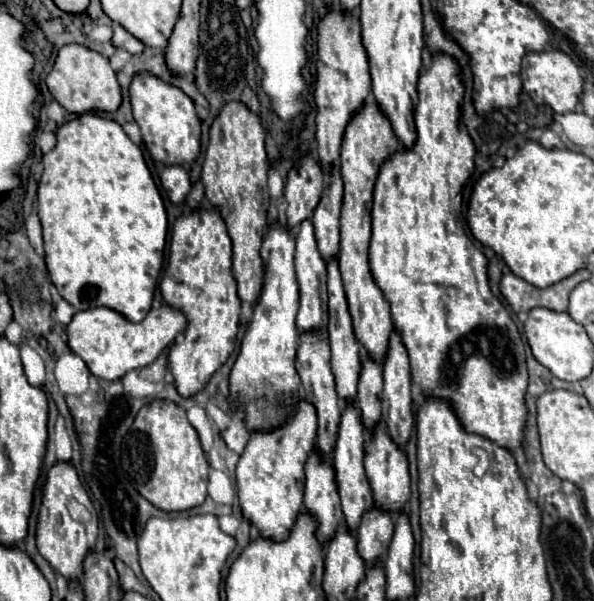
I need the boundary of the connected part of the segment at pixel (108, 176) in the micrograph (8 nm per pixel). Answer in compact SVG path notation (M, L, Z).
M96 114L76 116L58 128L56 136L56 148L42 158L44 172L38 184L38 216L44 230L50 280L66 302L78 306L76 310L106 306L132 322L140 322L154 298L169 230L162 196L144 162L142 150L124 134L118 122Z

